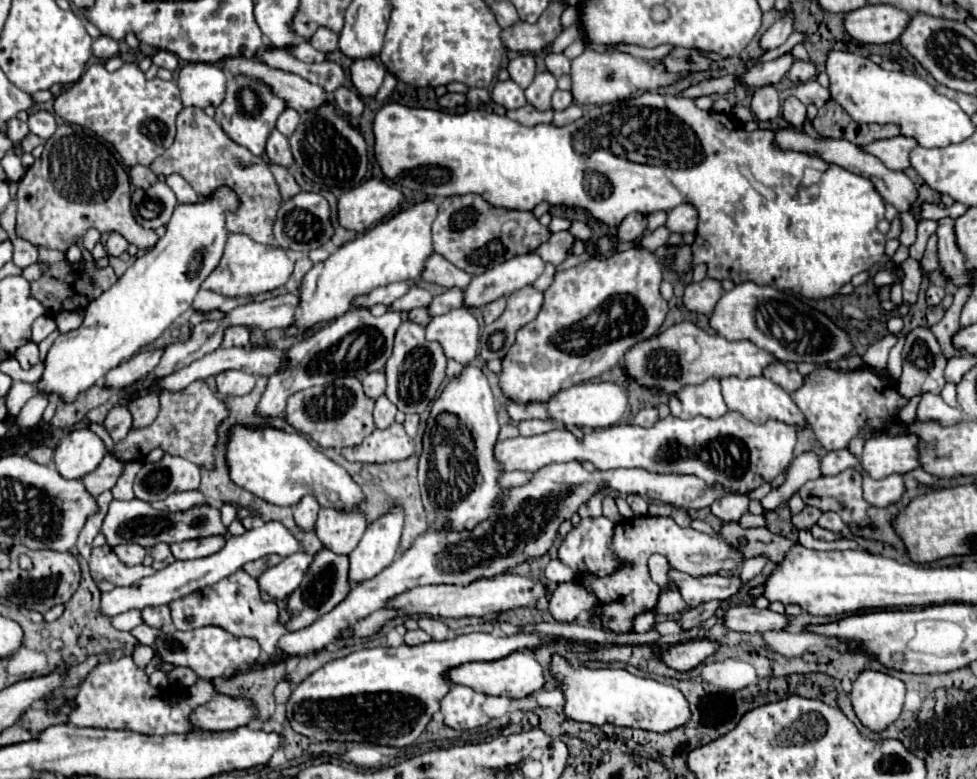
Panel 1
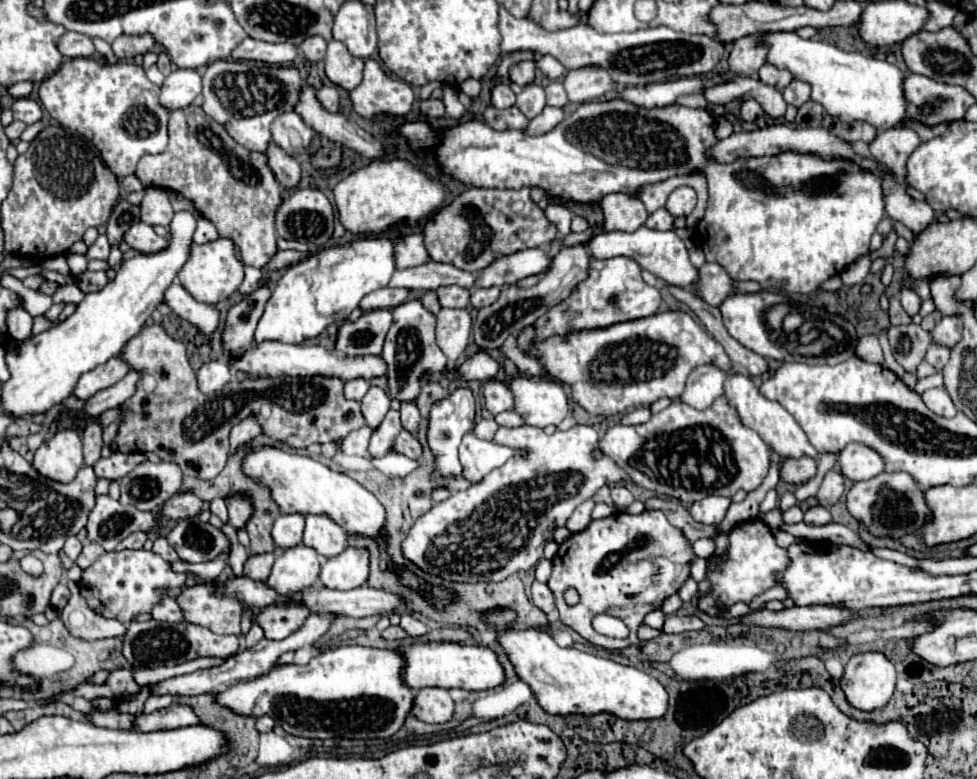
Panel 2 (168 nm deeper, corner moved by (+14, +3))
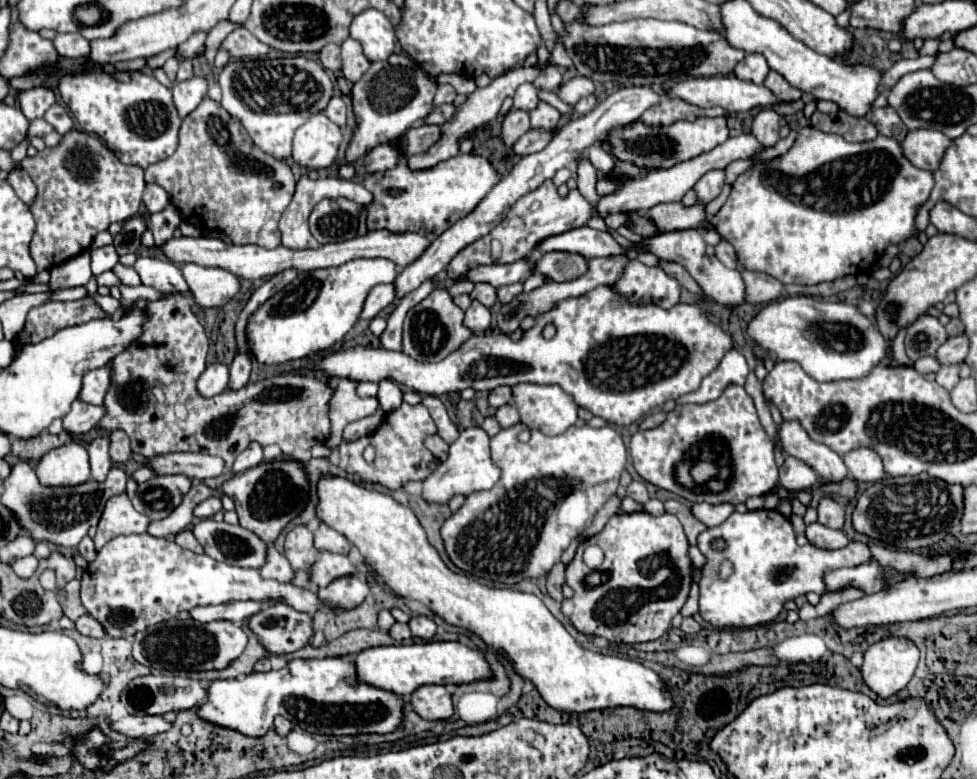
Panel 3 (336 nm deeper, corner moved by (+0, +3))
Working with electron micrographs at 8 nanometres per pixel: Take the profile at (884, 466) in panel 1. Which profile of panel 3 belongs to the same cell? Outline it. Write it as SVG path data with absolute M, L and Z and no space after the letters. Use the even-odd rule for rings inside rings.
M860 447L860 449L846 453L844 463L856 481L876 483L876 481L884 479L884 475L886 475L880 455L876 455L876 451L868 449L868 447Z

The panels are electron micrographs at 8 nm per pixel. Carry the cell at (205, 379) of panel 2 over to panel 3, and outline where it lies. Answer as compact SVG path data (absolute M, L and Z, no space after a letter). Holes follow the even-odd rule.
M212 363L200 375L200 379L198 379L198 391L204 397L214 397L214 395L222 393L228 387L228 379L230 379L228 367L222 365L222 363Z

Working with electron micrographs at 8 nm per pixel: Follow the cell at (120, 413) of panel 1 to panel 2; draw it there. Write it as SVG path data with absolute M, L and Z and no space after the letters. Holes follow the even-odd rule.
M96 421L84 429L82 443L84 443L84 465L92 467L100 459L102 449L102 427Z

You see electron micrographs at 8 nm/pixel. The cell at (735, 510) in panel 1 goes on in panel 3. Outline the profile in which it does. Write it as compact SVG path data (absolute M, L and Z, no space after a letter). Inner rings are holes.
M696 503L696 505L692 505L692 513L706 527L716 527L716 525L724 523L734 513L734 505L732 503L718 503L718 505Z

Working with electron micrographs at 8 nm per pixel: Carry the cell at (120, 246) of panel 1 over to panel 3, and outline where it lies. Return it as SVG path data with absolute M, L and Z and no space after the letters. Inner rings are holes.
M114 245L92 249L92 273L100 275L104 271L110 271L118 263L118 259L120 259L120 255L116 253Z

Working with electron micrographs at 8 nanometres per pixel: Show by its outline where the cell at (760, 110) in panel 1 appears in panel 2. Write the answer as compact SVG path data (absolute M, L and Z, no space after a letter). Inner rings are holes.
M754 99L744 101L742 107L740 107L740 119L742 119L742 121L748 121L748 123L750 123L750 121L762 117L762 115L764 115L764 111L762 111L762 107L760 107Z

